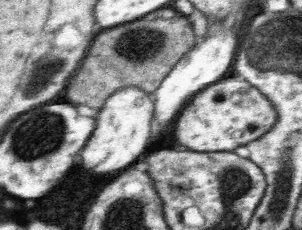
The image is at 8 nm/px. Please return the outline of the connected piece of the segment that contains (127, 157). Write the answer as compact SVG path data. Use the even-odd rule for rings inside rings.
M124 86L124 88L112 94L106 101L106 104L104 104L103 110L98 112L96 116L96 130L92 133L90 141L84 148L84 152L82 152L82 166L84 166L84 170L88 170L88 172L92 172L96 176L108 176L108 174L120 172L124 168L130 168L144 154L148 140L155 138L155 116L156 104L154 94L148 94L140 86Z

